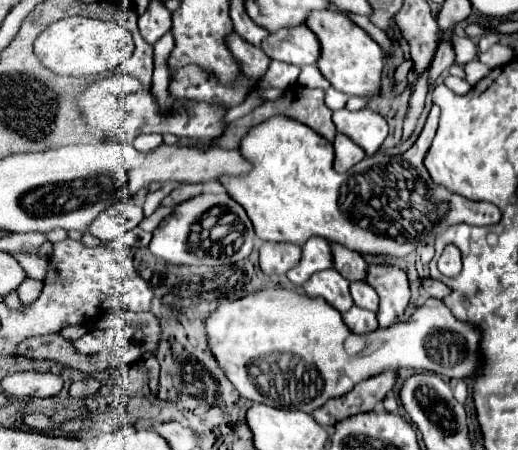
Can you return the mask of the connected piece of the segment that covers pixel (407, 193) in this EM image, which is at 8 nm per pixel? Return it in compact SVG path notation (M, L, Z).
M432 107L418 141L404 155L384 155L384 163L382 155L368 157L368 191L358 191L366 171L362 165L358 165L358 185L352 185L350 191L350 177L336 173L332 167L332 143L286 115L274 115L250 127L238 151L252 163L252 169L244 175L220 175L218 181L244 207L256 235L264 241L302 245L308 237L318 235L358 253L406 257L414 247L434 243L438 231L450 223L490 225L498 223L500 217L498 207L492 203L466 203L466 199L458 199L458 195L430 183L422 159L436 135L438 117L440 109Z

